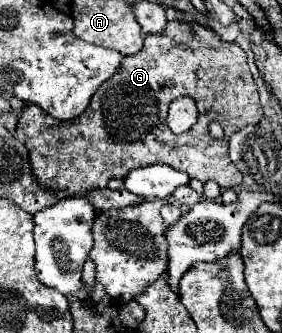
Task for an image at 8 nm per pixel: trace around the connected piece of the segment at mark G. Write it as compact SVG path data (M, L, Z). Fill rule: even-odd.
M168 21L166 29L158 35L148 35L140 53L124 57L116 73L104 81L92 95L90 105L82 115L70 121L58 121L42 111L34 103L26 103L16 127L16 139L24 143L30 151L32 171L38 183L46 189L56 189L60 197L68 197L88 189L100 189L110 179L124 179L130 169L144 165L170 165L176 171L184 171L194 179L216 181L222 189L232 189L242 183L242 173L228 157L228 139L246 125L258 125L262 121L262 105L258 101L258 87L246 63L246 53L232 43L224 43L210 27L200 23L180 23ZM190 95L198 103L198 123L182 133L174 135L166 125L166 113L170 103L180 97ZM218 121L224 127L224 139L212 139L208 135L208 123Z

